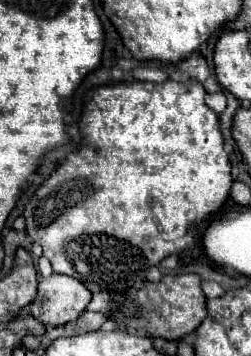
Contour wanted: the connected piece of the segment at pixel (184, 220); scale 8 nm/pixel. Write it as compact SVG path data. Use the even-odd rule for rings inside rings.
M167 80L163 84L155 82L119 82L111 86L99 86L91 92L91 96L85 102L83 114L81 114L81 148L67 156L55 172L35 190L31 200L25 204L25 222L29 224L29 236L33 242L41 244L43 256L51 262L53 272L57 274L67 274L83 282L91 292L101 292L101 290L125 290L131 282L141 284L145 280L145 270L151 266L157 266L165 256L173 252L181 252L187 248L187 242L183 240L187 228L195 220L203 220L209 214L217 212L225 198L229 196L229 188L233 184L231 178L231 164L229 156L223 150L223 136L219 130L219 118L217 114L207 108L205 104L205 88L197 80L187 80L187 82L175 82Z

